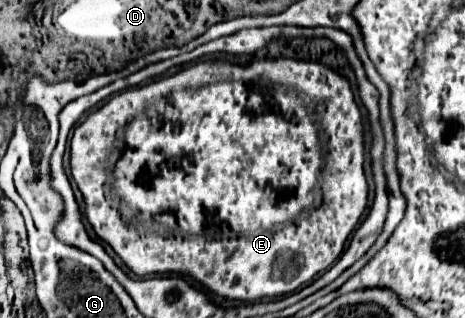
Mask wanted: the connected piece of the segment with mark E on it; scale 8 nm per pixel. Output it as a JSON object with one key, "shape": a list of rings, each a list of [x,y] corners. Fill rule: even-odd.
{"shape":[[[276,58],[276,60],[260,60],[252,62],[248,66],[230,64],[226,60],[212,60],[212,62],[198,62],[190,68],[184,68],[176,72],[174,76],[160,78],[158,82],[151,82],[142,87],[134,87],[124,90],[112,96],[104,106],[90,112],[84,122],[80,122],[74,128],[74,136],[70,140],[70,174],[78,186],[78,190],[84,196],[84,216],[92,224],[96,236],[112,246],[112,250],[122,258],[122,262],[136,274],[136,276],[148,276],[148,274],[184,274],[200,282],[208,292],[226,298],[226,300],[238,300],[238,302],[258,302],[258,300],[274,300],[280,296],[288,296],[296,290],[300,290],[304,284],[310,284],[320,272],[326,272],[342,254],[344,244],[348,236],[356,230],[362,212],[368,204],[368,182],[364,174],[364,124],[360,108],[354,100],[354,92],[350,86],[350,80],[338,74],[336,70],[318,64],[318,62],[302,62],[292,58]],[[268,80],[274,82],[276,92],[272,96],[258,94],[256,84]],[[312,102],[326,102],[322,108],[312,108]],[[104,168],[116,172],[114,174],[114,194],[116,198],[106,194],[108,174]],[[298,178],[318,178],[318,186],[306,186],[306,202],[298,202]],[[318,192],[322,192],[322,206],[312,208],[312,200],[316,200]],[[118,202],[126,206],[128,214],[126,218],[118,210]]]}

